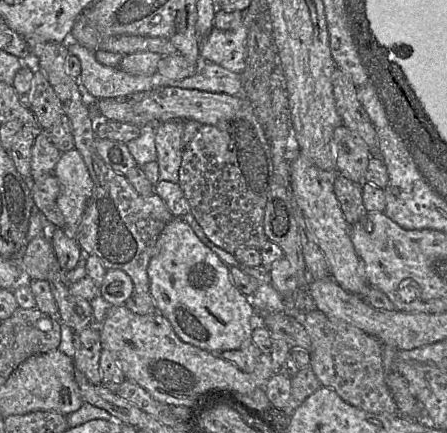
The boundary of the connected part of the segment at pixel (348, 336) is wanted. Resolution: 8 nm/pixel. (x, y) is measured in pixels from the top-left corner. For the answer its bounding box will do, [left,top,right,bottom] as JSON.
[296,308,398,415]

